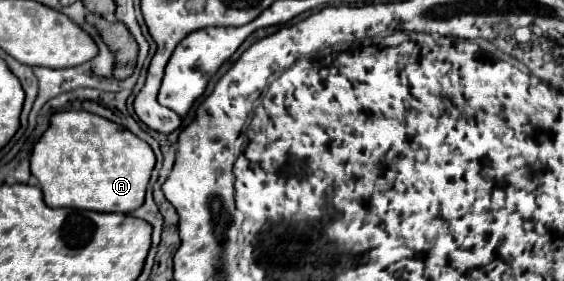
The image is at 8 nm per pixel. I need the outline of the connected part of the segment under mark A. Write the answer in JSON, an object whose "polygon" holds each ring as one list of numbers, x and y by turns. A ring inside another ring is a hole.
{"polygon":[[57,112,51,116,49,128,37,140,31,154,31,174,39,180,43,200,49,208,79,208,95,212,121,212,137,210,145,200,145,190,155,166,155,154,147,142,137,138,127,128,89,112]]}

